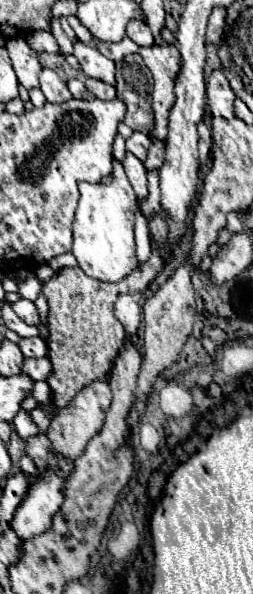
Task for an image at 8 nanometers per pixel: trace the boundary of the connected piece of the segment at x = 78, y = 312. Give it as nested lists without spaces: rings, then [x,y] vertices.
[[[164,210],[152,212],[148,218],[148,232],[152,240],[152,254],[144,262],[144,266],[138,266],[130,276],[124,280],[110,284],[100,282],[90,276],[86,276],[78,266],[74,268],[62,268],[54,278],[50,278],[42,294],[48,300],[48,358],[52,362],[52,372],[46,378],[48,386],[52,388],[52,412],[54,416],[60,408],[64,408],[72,396],[84,388],[92,380],[106,380],[114,358],[118,356],[120,348],[126,340],[124,326],[114,316],[114,302],[118,294],[136,294],[150,286],[154,278],[158,276],[158,270],[164,268],[164,238],[168,236],[168,222],[164,222]]]

